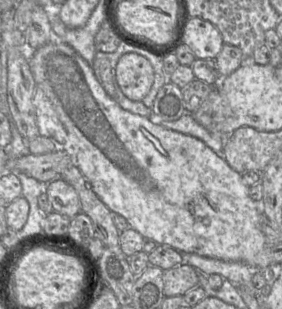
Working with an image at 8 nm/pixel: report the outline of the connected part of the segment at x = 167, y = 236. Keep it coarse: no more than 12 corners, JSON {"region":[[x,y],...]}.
{"region":[[53,36],[63,147],[143,238],[256,269],[262,201],[198,138],[121,108]]}

